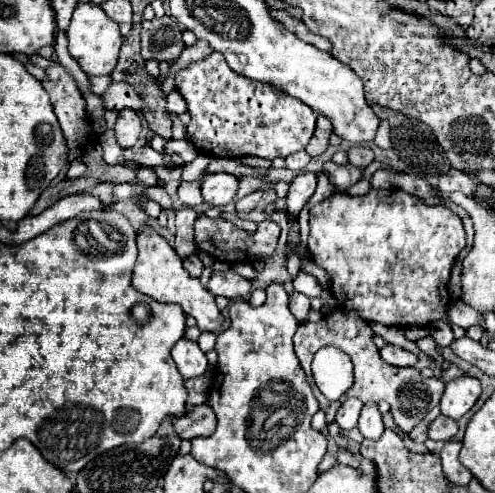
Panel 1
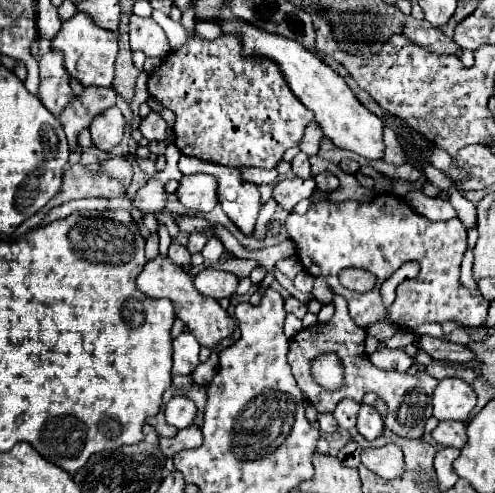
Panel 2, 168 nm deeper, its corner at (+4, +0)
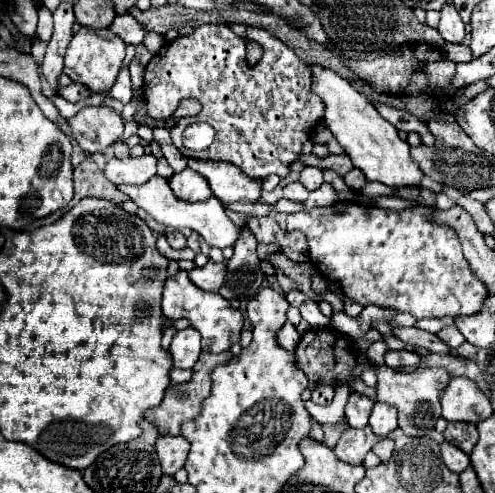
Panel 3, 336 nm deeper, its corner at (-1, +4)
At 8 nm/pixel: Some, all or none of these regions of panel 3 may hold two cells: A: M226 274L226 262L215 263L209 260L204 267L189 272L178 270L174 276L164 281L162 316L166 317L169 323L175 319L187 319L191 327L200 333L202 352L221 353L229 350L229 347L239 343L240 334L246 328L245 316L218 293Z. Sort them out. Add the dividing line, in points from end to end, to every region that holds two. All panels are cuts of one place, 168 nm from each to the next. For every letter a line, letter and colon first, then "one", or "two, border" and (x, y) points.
A: two, border (188, 272), (187, 276), (199, 288), (217, 292)

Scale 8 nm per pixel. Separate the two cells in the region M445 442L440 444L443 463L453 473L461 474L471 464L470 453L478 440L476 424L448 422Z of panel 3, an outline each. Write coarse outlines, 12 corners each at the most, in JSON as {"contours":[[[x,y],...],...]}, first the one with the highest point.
{"contours":[[[448,422],[445,439],[470,455],[476,424]],[[447,440],[440,444],[443,463],[461,474],[470,455]]]}

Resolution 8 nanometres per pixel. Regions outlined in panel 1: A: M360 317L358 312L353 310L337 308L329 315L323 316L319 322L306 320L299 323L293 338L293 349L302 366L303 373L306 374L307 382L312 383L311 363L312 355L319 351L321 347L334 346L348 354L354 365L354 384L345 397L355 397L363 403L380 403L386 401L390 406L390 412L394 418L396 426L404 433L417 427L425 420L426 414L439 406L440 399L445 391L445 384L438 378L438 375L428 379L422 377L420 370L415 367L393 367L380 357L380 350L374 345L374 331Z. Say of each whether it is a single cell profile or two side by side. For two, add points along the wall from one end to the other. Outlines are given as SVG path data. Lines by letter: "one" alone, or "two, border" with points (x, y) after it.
A: one

